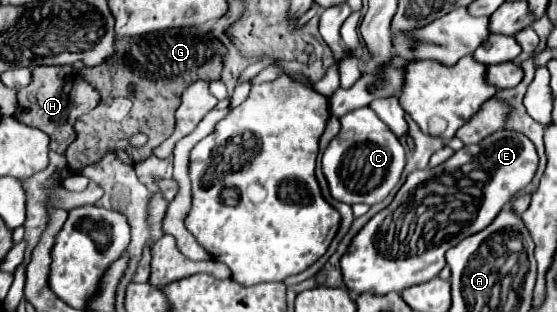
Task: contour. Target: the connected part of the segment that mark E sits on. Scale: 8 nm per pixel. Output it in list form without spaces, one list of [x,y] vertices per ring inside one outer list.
[[[503,128],[487,136],[479,144],[463,146],[447,162],[437,168],[415,170],[407,176],[405,184],[395,194],[393,202],[377,212],[351,240],[347,252],[341,258],[341,274],[345,288],[351,294],[389,294],[403,292],[409,286],[435,278],[445,266],[445,252],[463,238],[489,226],[495,216],[511,202],[511,198],[523,190],[535,176],[539,164],[533,142],[511,128]]]

